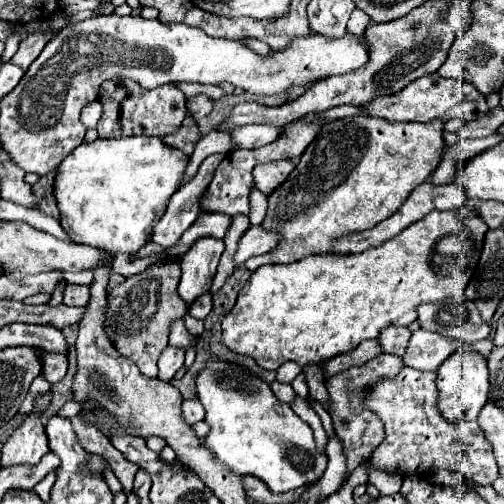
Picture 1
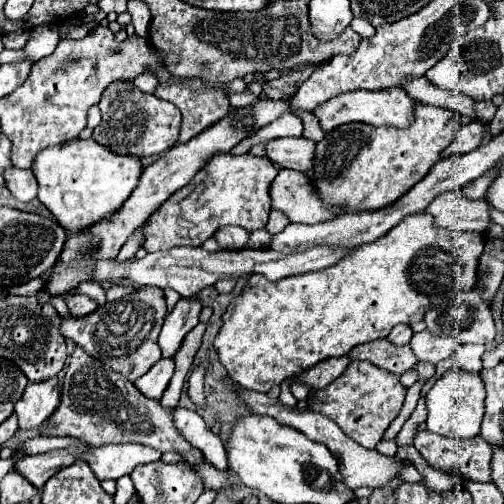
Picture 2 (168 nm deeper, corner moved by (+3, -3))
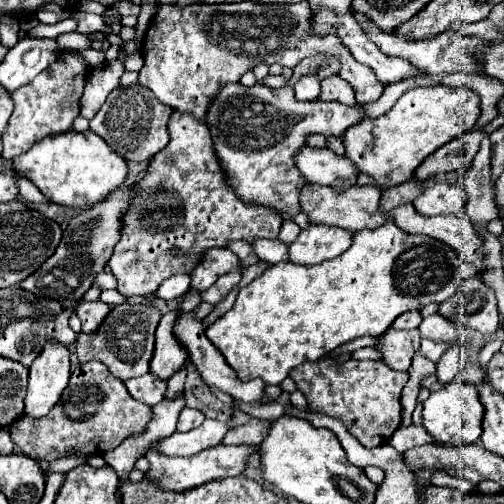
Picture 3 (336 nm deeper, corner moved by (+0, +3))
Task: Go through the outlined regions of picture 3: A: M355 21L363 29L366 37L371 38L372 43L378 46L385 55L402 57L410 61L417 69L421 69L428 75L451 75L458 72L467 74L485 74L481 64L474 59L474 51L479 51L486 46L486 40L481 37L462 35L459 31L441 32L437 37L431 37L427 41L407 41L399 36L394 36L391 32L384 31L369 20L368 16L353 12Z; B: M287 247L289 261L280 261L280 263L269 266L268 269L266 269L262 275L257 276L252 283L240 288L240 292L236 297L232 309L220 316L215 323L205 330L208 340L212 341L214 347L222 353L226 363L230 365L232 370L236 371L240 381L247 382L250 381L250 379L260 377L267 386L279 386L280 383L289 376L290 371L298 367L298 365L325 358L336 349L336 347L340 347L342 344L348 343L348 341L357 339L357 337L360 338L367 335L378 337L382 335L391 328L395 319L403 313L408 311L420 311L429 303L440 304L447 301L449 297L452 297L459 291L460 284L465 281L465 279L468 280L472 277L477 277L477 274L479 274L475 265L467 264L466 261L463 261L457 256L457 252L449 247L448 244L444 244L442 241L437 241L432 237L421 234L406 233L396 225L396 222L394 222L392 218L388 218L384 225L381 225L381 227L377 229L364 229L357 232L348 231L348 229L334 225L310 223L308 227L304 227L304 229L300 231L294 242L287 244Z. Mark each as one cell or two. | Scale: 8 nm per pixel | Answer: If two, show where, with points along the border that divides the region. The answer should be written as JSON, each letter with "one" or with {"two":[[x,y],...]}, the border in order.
{"A":"one","B":{"two":[[355,232],[350,245],[332,258],[314,264],[300,264],[289,260]]}}

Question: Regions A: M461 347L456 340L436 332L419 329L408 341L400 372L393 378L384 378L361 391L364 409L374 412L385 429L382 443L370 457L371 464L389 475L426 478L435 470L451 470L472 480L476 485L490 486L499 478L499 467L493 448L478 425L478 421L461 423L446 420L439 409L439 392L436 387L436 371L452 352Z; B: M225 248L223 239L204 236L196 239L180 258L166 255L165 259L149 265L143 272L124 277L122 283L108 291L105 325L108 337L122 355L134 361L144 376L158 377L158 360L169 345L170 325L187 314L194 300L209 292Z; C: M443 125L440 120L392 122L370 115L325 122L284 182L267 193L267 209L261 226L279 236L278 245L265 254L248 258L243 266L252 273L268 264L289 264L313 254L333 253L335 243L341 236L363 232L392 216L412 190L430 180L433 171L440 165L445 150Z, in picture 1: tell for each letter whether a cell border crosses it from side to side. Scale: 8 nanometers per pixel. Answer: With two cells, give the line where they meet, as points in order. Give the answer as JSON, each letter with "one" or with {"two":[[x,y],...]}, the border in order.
{"A":{"two":[[405,365],[415,369],[430,370],[434,373]]},"B":{"two":[[180,258],[178,260],[180,277],[176,289],[180,297],[188,305]]},"C":"one"}

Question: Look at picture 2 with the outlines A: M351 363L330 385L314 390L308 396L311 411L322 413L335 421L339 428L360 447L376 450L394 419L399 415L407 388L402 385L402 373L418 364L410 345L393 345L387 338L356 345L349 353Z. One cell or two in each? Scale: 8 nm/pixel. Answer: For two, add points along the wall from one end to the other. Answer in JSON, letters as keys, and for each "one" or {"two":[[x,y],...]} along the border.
{"A":{"two":[[351,360],[368,360],[400,377]]}}

